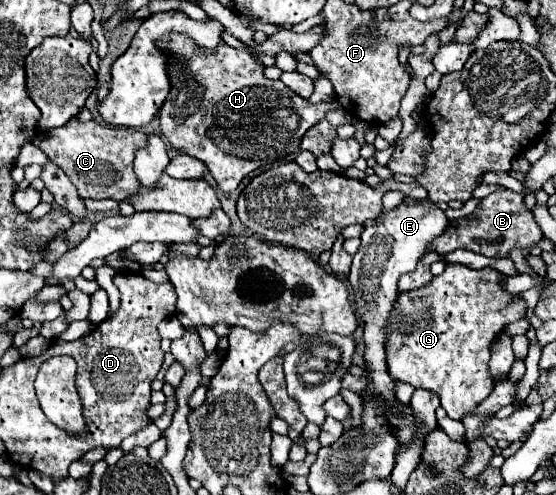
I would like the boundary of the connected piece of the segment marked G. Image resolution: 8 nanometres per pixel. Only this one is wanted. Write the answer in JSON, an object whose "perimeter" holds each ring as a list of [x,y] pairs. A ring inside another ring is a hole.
{"perimeter":[[[447,263],[445,265],[445,271],[437,277],[433,277],[427,285],[419,287],[419,289],[413,289],[413,291],[407,291],[407,293],[399,293],[397,299],[395,299],[395,305],[393,305],[393,311],[391,311],[391,317],[389,317],[389,325],[385,327],[385,361],[387,361],[387,371],[393,379],[397,381],[405,381],[405,383],[411,383],[413,387],[423,387],[423,389],[429,389],[433,393],[437,393],[441,397],[441,407],[447,411],[447,415],[451,419],[463,419],[463,413],[471,413],[471,409],[475,409],[475,405],[479,405],[479,401],[483,401],[491,389],[495,387],[491,375],[489,375],[489,357],[491,357],[491,343],[493,339],[513,321],[525,317],[527,313],[527,301],[521,297],[521,293],[513,295],[509,293],[505,287],[503,287],[503,277],[505,273],[493,269],[493,267],[483,267],[483,269],[473,269],[473,267],[467,267],[467,265],[459,265],[459,263]]]}

